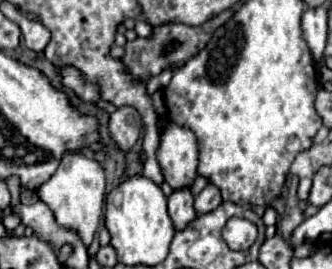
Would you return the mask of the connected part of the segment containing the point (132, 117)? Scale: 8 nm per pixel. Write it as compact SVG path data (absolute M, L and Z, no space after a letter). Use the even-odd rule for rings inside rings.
M123 106L109 116L109 134L119 150L127 152L137 142L141 132L141 116L135 108Z

